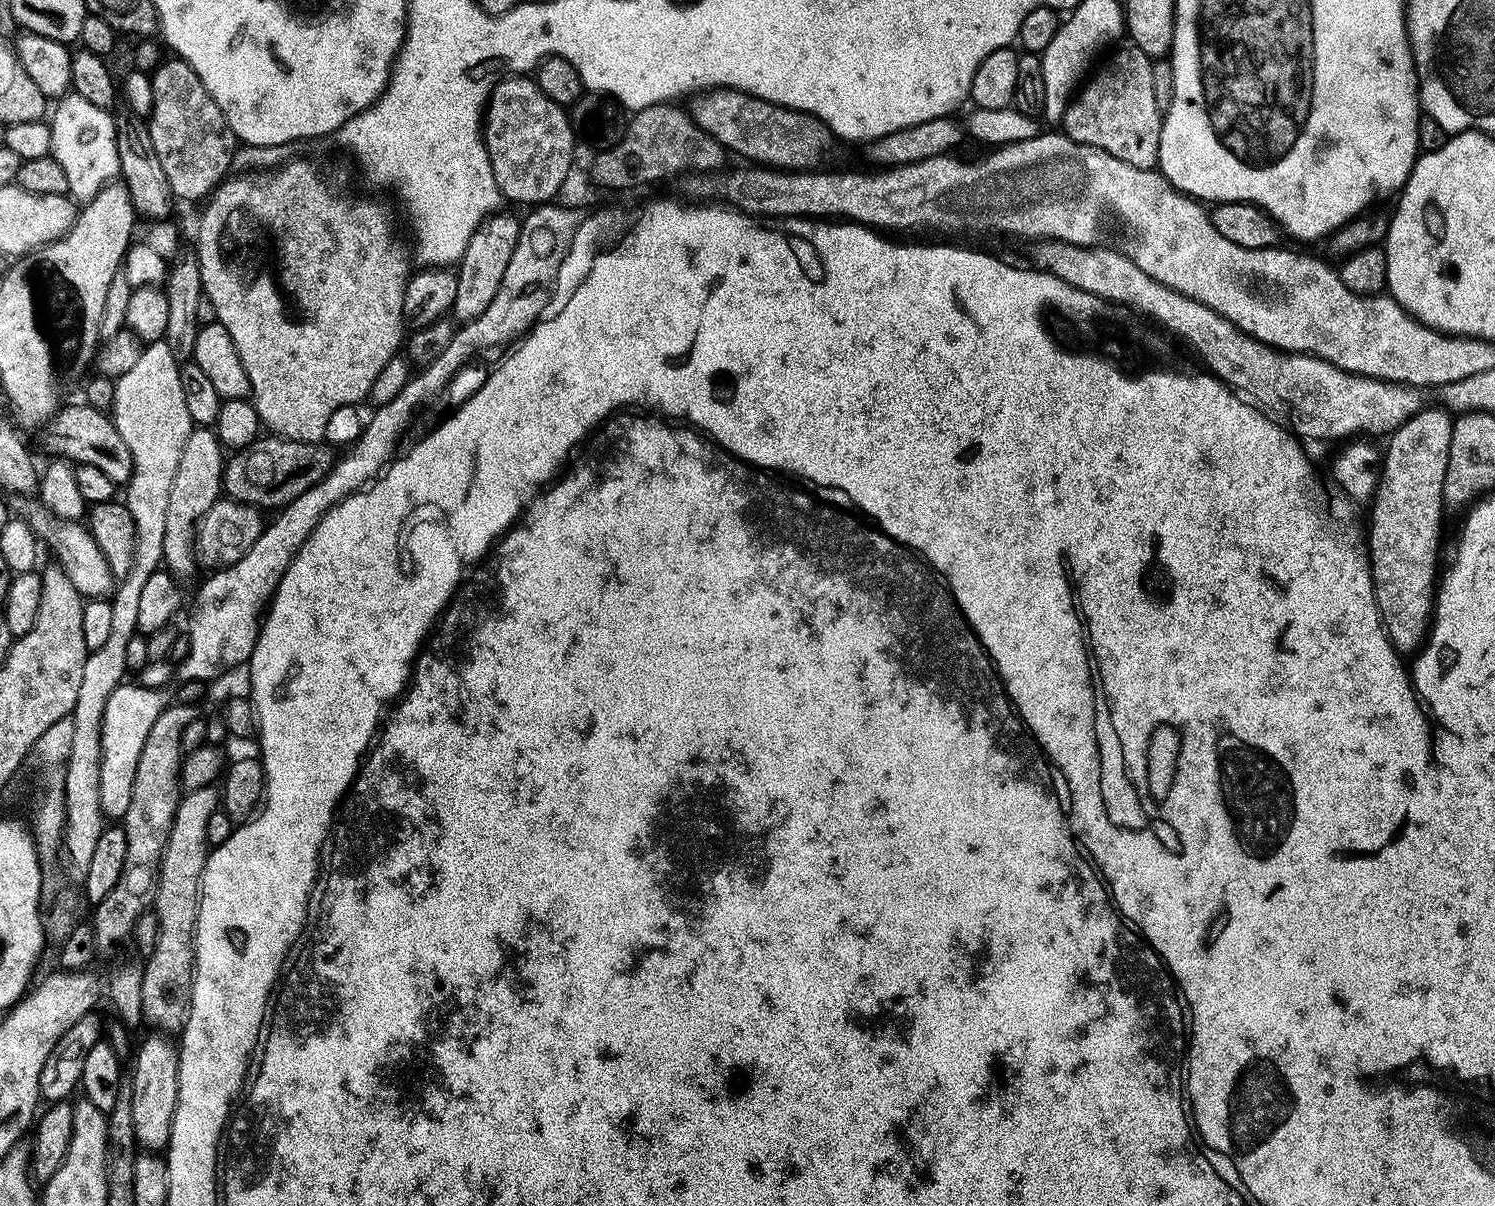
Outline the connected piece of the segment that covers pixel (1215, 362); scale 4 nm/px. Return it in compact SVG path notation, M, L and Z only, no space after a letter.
M1045 240L1035 245L1034 264L1039 271L1057 276L1064 284L1094 294L1097 300L1108 300L1133 313L1141 312L1157 320L1170 335L1189 344L1204 359L1203 367L1220 383L1228 385L1231 391L1259 406L1265 413L1281 421L1288 420L1287 427L1305 441L1343 441L1359 437L1356 436L1359 432L1364 438L1387 438L1425 407L1425 393L1419 388L1355 376L1318 356L1279 352L1269 344L1258 342L1202 302L1191 300L1150 278L1133 262L1131 255L1104 247L1080 248L1077 244L1064 244L1060 240Z

